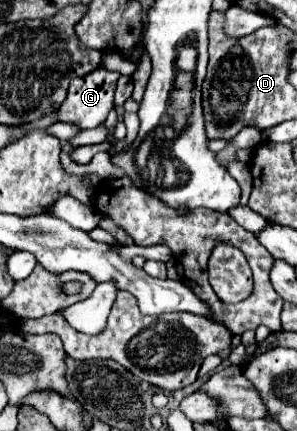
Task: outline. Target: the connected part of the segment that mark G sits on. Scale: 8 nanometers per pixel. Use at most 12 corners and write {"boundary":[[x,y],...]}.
{"boundary":[[121,73],[73,77],[57,121],[95,129],[115,107]]}

